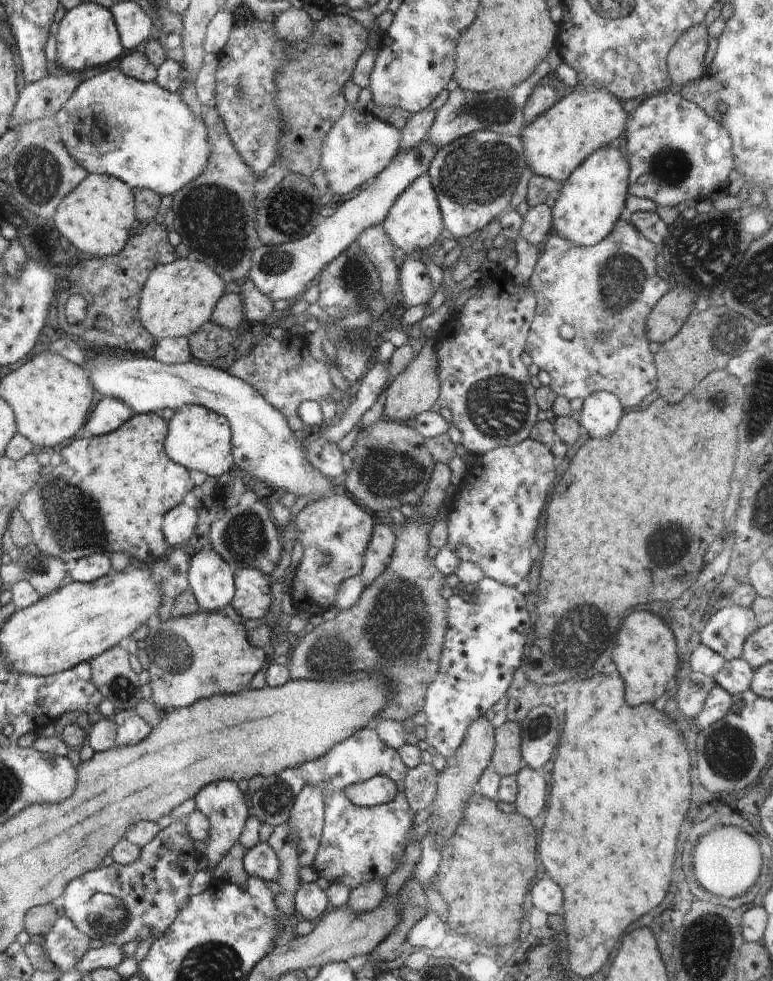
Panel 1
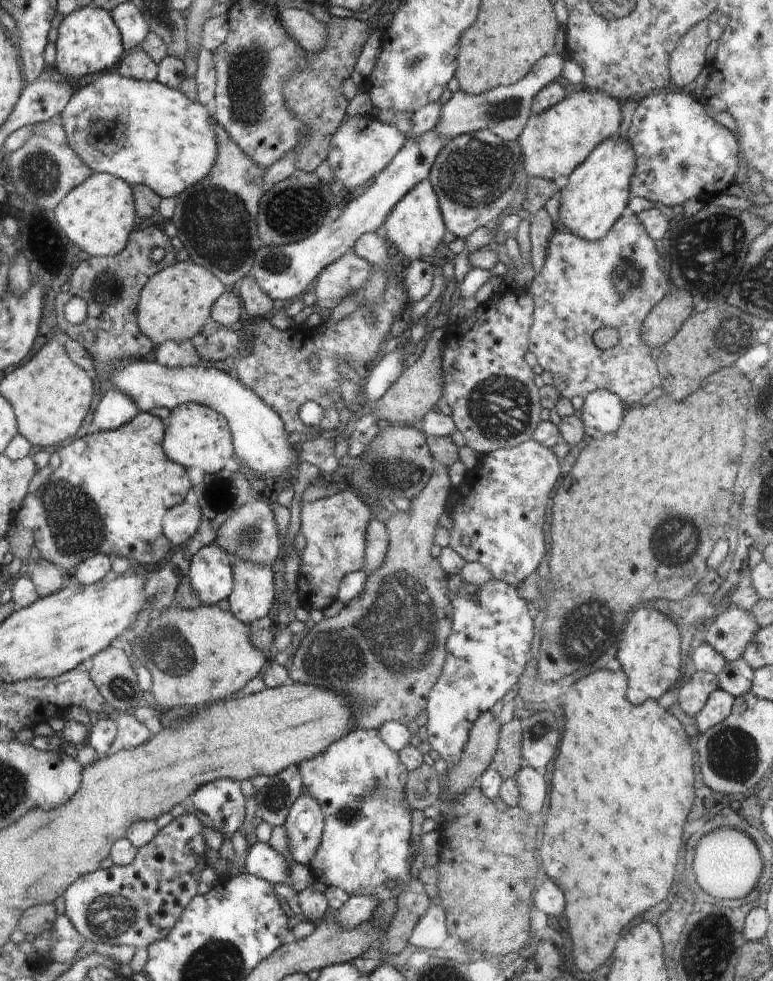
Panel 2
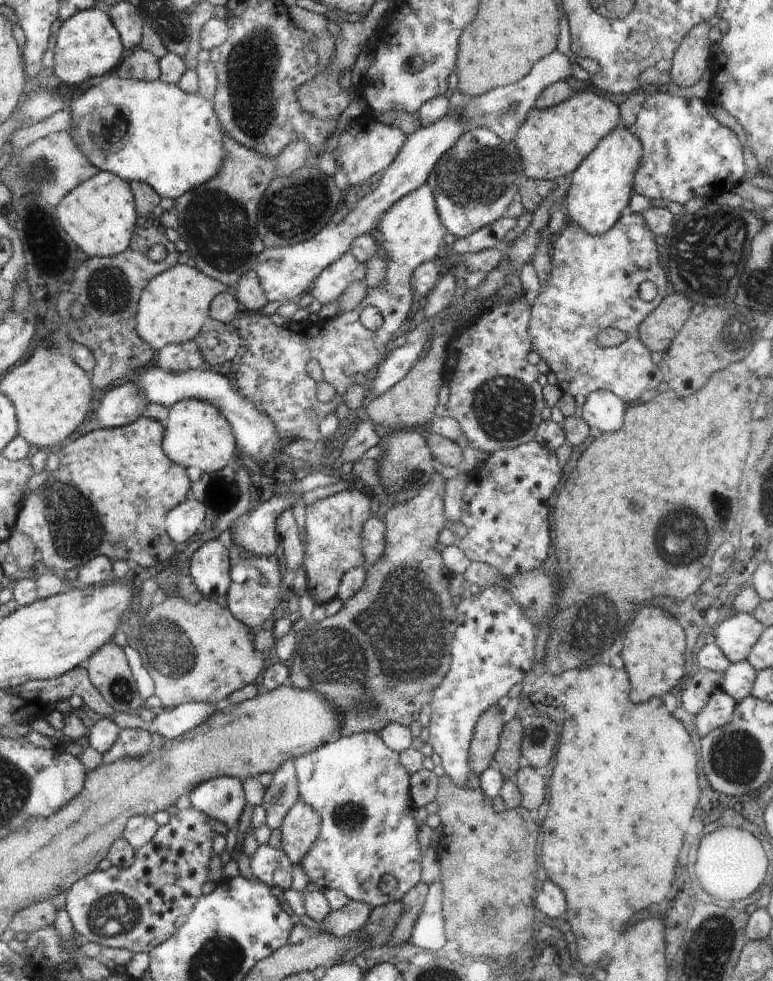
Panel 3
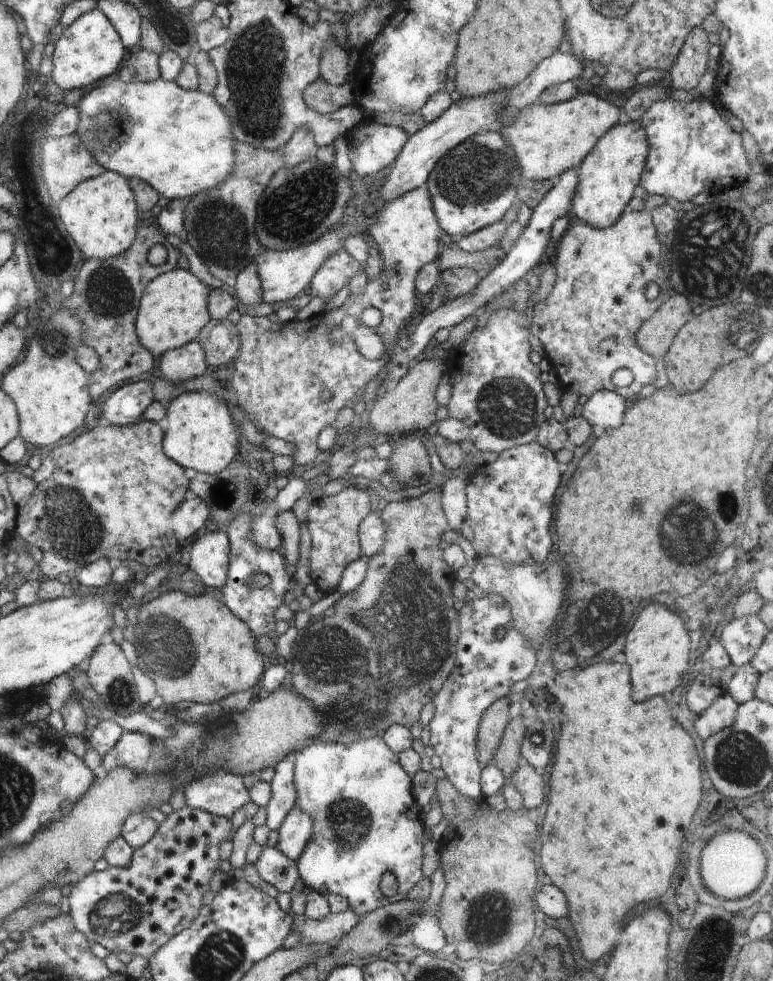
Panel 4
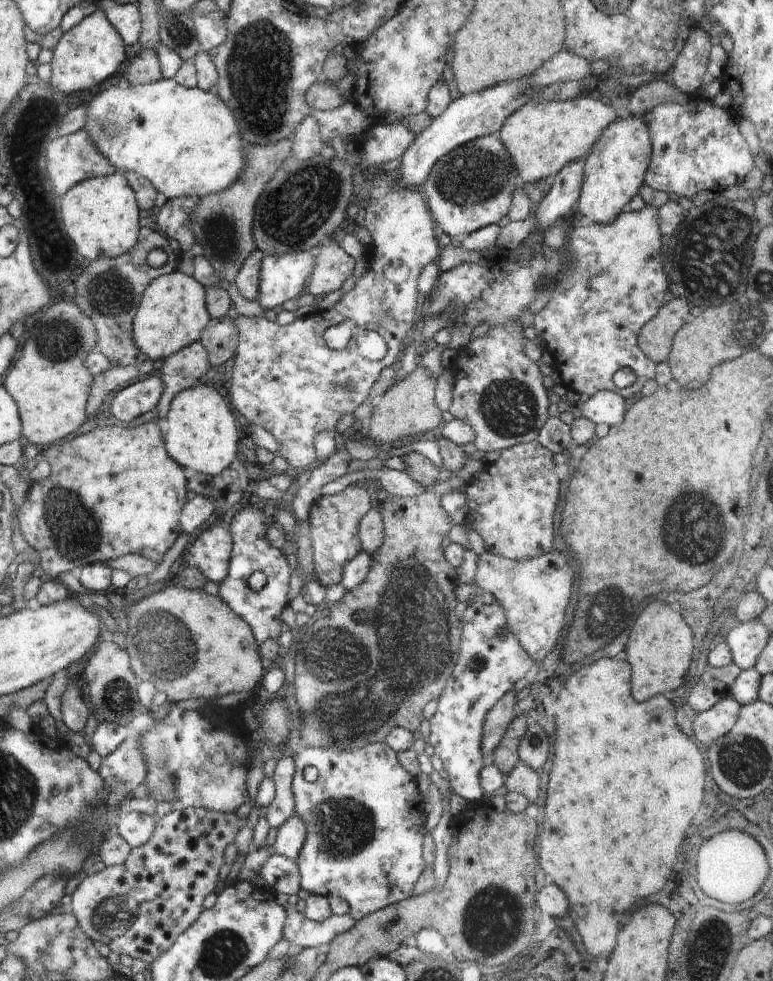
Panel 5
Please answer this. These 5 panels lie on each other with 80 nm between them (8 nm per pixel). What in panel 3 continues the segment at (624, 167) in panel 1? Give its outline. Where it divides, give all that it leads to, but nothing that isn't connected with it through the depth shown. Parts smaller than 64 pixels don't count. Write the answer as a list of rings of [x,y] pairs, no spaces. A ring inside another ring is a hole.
[[[620,126],[609,132],[572,172],[567,195],[568,214],[574,224],[593,235],[605,233],[615,225],[634,194],[635,172],[643,155],[640,139],[629,128]]]

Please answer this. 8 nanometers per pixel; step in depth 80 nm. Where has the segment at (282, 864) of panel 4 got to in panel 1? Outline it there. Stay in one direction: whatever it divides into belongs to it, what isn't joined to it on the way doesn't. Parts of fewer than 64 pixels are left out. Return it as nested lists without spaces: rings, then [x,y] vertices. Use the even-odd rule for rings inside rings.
[[[260,842],[246,851],[242,864],[248,877],[257,877],[265,882],[276,881],[280,869],[278,858],[267,842]]]

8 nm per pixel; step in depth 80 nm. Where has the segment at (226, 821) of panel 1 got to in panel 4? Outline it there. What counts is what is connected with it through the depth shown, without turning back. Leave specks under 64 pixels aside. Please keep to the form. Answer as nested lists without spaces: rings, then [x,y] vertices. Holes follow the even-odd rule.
[[[217,768],[213,773],[194,777],[180,788],[190,808],[231,819],[234,812],[251,801],[242,779],[242,775]]]

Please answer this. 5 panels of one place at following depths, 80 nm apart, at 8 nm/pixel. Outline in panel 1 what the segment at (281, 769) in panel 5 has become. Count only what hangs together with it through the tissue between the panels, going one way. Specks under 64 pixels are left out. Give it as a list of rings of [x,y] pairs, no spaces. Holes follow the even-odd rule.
[[[300,767],[266,776],[260,789],[247,797],[250,814],[261,824],[267,823],[272,827],[288,823],[296,796],[304,784]]]

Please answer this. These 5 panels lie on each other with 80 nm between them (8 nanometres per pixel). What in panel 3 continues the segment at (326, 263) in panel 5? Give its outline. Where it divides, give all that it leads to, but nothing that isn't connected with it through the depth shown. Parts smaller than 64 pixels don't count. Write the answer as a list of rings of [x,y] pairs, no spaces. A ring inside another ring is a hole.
[[[345,252],[336,262],[330,263],[313,280],[311,294],[320,304],[338,301],[340,295],[352,282],[363,280],[367,268],[350,252]]]

